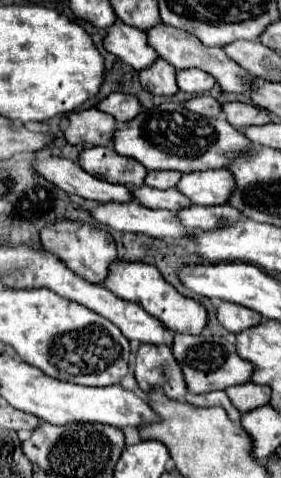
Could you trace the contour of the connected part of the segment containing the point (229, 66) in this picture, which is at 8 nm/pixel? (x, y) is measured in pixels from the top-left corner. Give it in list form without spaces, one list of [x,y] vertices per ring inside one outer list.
[[[157,24],[157,26],[149,28],[149,30],[145,30],[145,34],[149,38],[149,46],[153,46],[157,50],[157,54],[163,60],[167,60],[171,66],[175,66],[177,70],[201,68],[203,72],[211,74],[225,92],[237,92],[239,94],[243,90],[249,90],[251,76],[239,64],[229,60],[229,56],[221,48],[207,48],[193,34],[187,34],[185,30],[177,30],[173,26],[165,26],[165,24]]]

